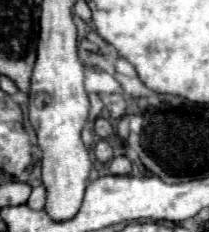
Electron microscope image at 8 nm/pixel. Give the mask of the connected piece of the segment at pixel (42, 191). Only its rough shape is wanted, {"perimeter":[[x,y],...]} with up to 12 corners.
{"perimeter":[[36,186],[28,198],[28,206],[42,210],[46,206],[46,188]]}

